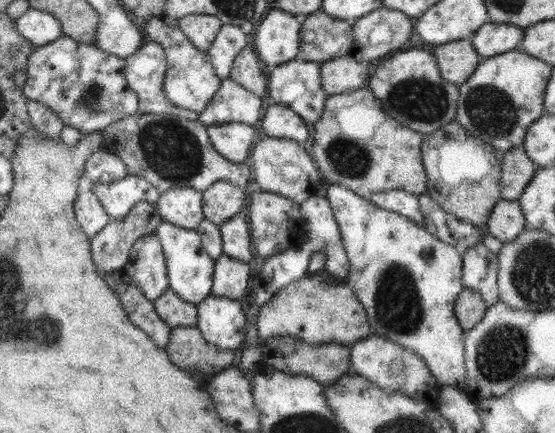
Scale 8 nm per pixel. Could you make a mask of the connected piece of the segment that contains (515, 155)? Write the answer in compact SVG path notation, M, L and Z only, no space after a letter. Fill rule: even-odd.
M523 147L506 150L501 159L501 195L504 200L518 200L537 172Z

